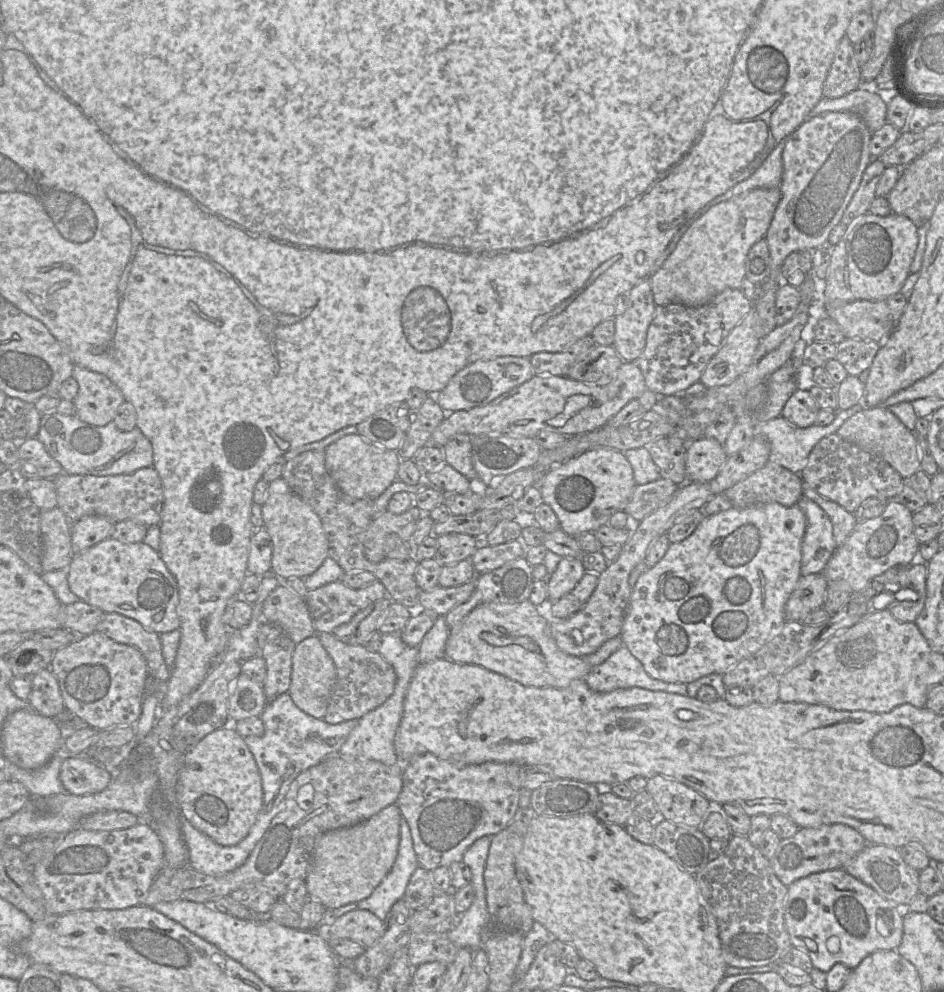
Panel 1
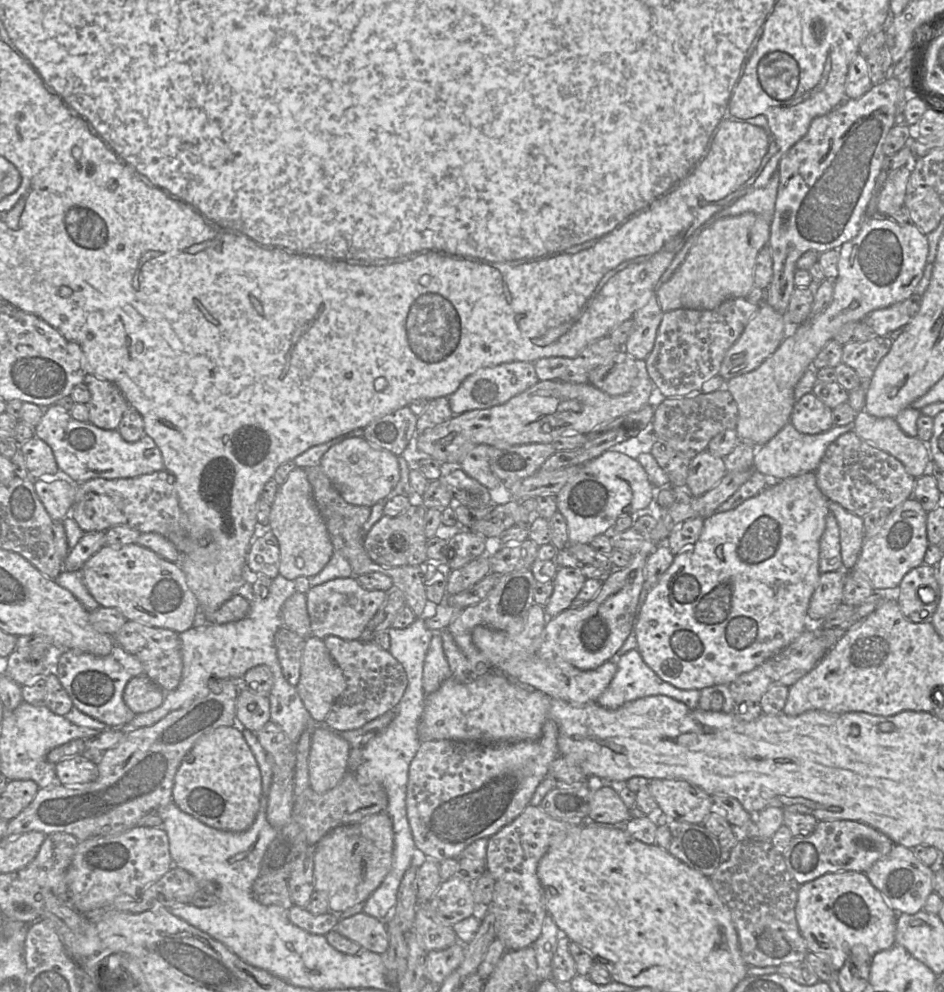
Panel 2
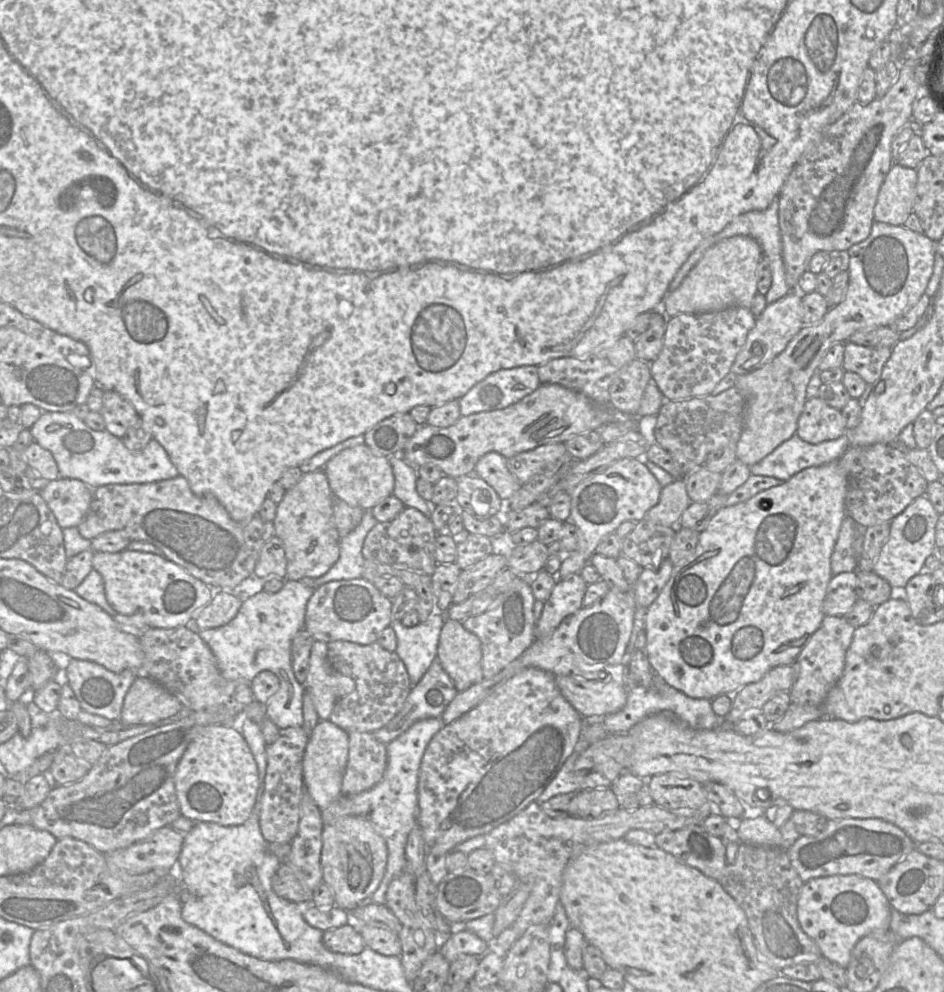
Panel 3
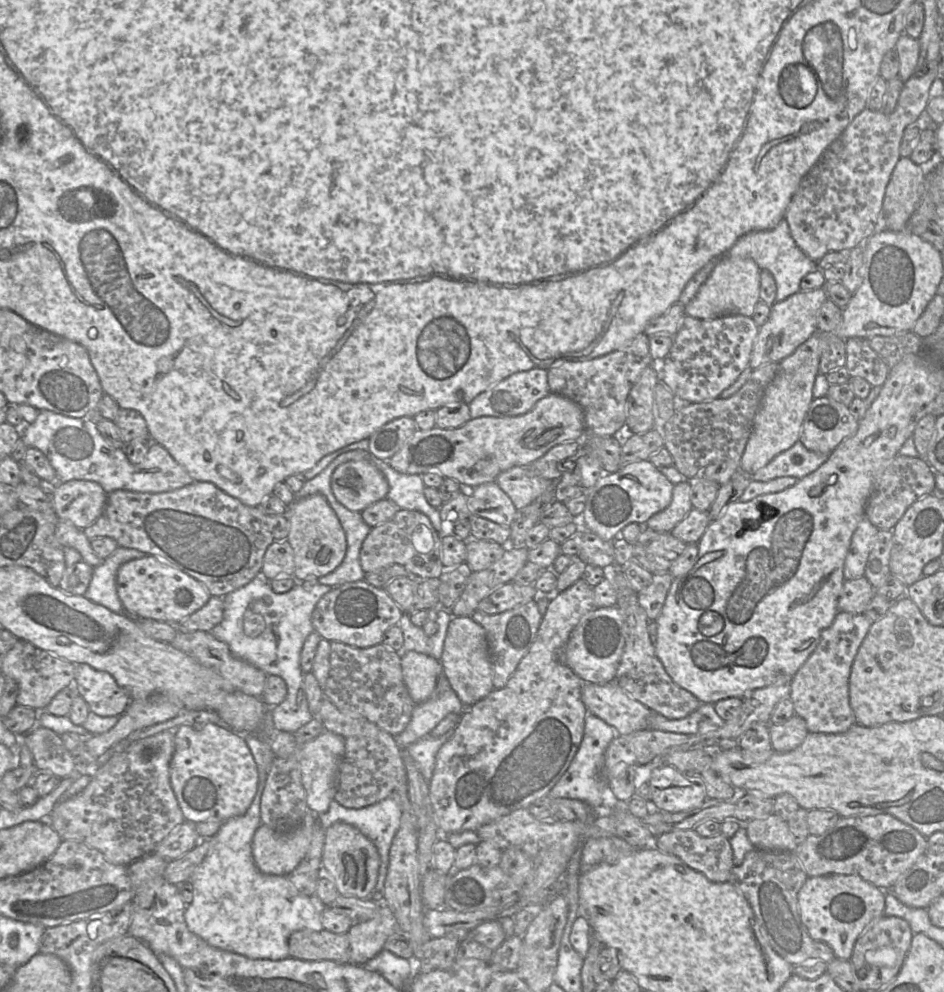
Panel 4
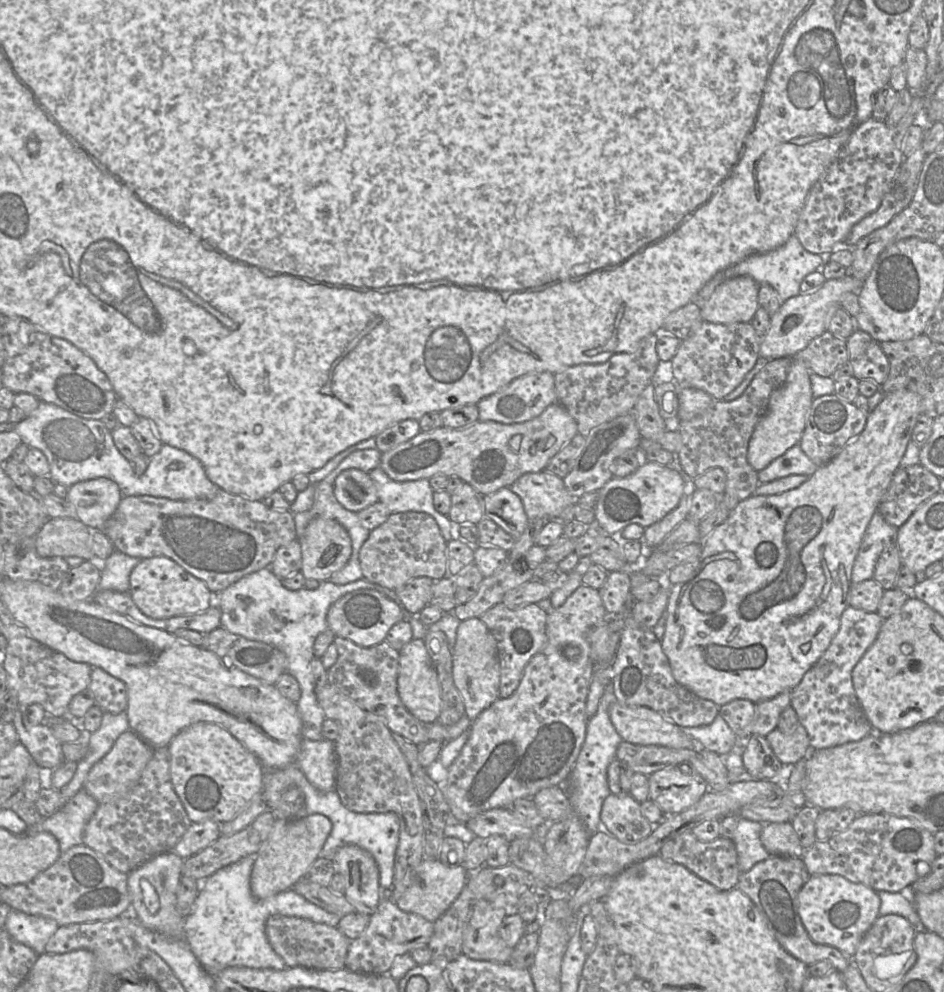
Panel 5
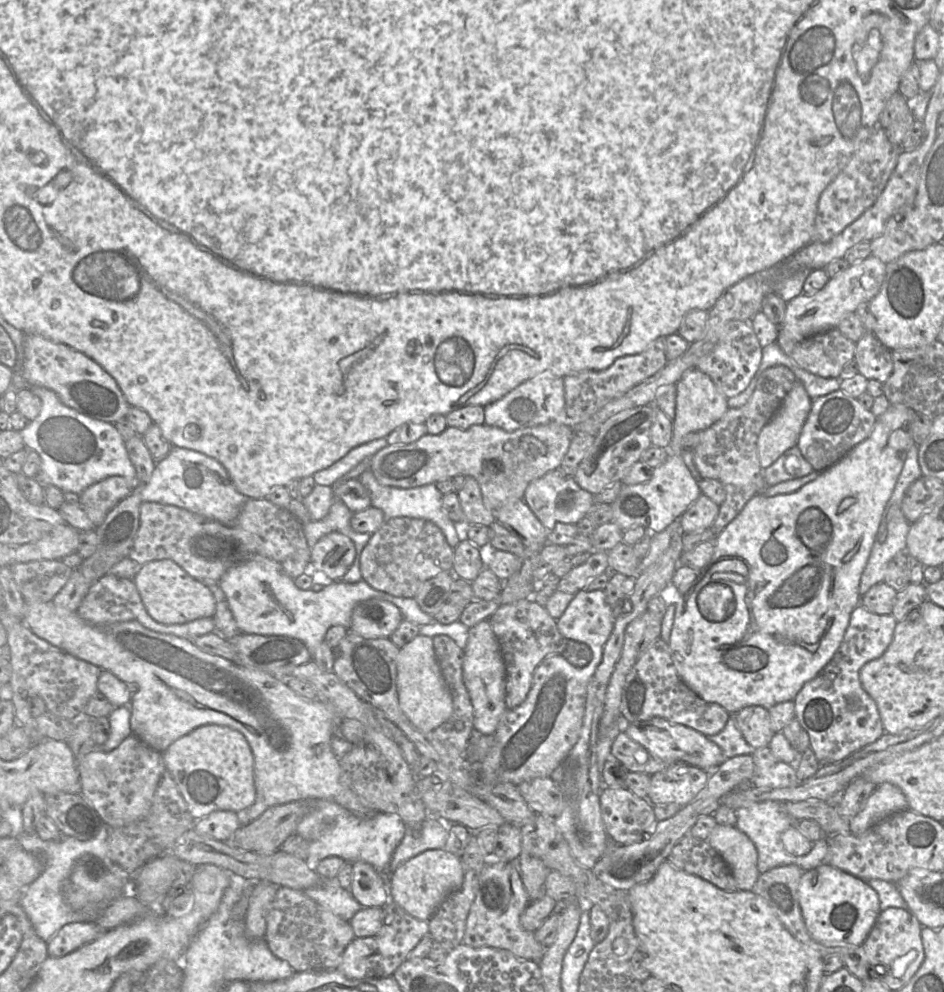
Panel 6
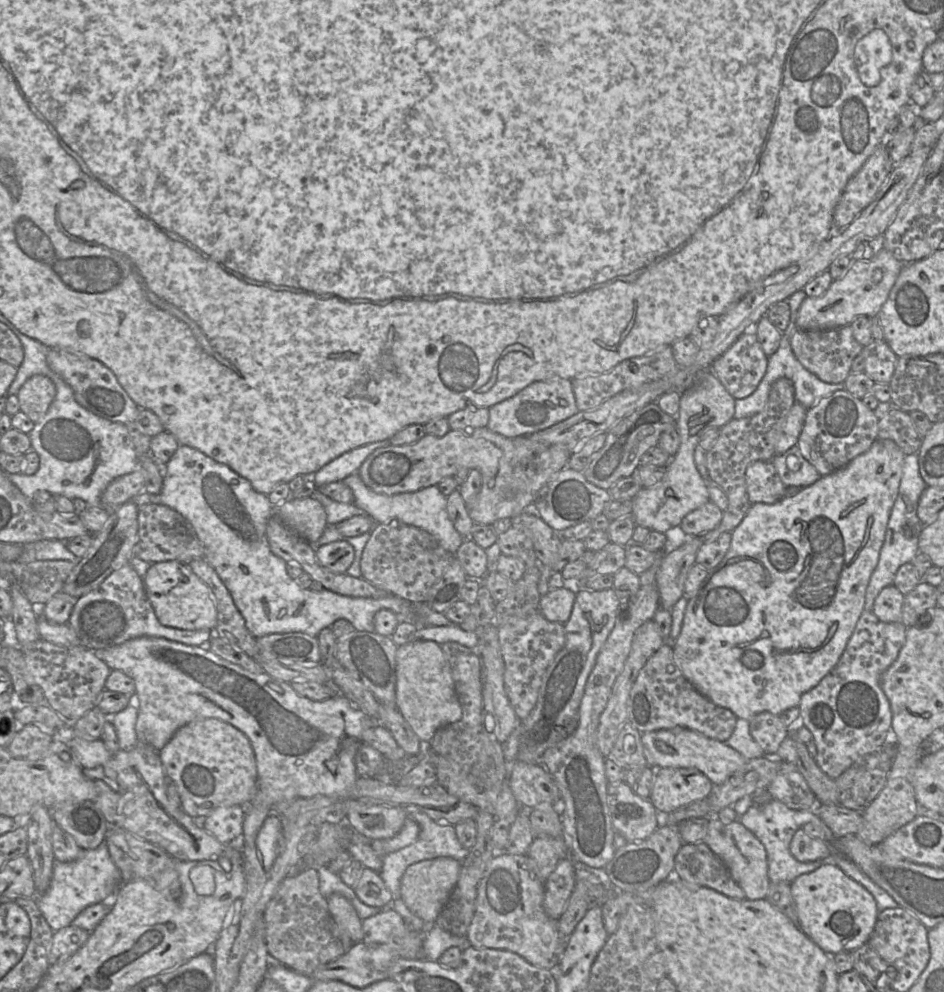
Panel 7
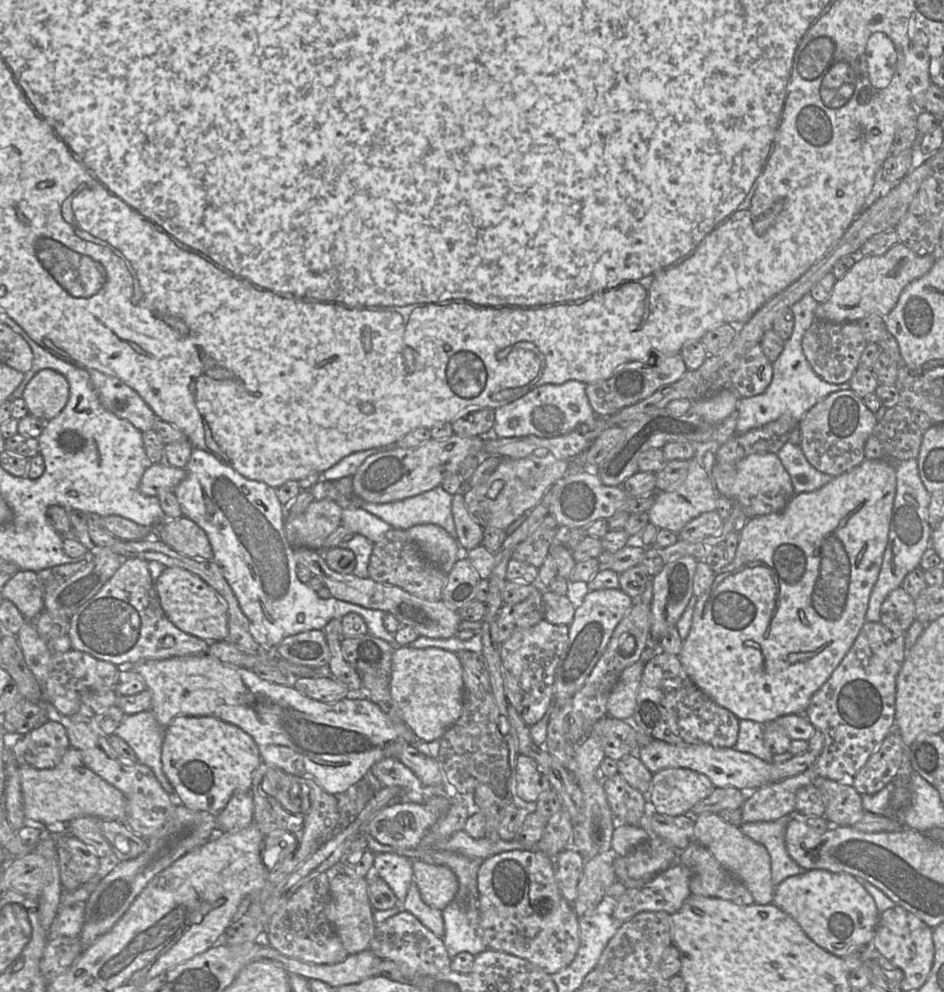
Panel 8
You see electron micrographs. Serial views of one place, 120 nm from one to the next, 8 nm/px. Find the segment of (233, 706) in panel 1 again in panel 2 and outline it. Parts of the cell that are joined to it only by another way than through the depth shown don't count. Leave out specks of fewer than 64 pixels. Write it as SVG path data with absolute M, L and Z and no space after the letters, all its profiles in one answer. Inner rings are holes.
M246 687L240 688L236 716L245 728L253 732L259 731L268 721L271 721L268 697L250 691Z

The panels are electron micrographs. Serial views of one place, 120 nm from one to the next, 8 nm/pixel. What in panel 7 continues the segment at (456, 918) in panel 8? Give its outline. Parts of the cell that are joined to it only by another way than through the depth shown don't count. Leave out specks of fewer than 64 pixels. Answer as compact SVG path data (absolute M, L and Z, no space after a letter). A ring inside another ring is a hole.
M426 925L427 932L423 933L423 950L421 959L438 961L441 955L451 947L461 950L470 946L466 936L452 935L439 926Z

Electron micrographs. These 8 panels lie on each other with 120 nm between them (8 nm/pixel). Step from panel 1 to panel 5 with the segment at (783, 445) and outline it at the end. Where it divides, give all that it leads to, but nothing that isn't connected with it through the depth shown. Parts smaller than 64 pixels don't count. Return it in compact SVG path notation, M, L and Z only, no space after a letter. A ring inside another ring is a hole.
M796 444L766 468L758 471L758 479L761 484L765 484L790 475L811 476L817 469L818 466L803 452L800 445Z

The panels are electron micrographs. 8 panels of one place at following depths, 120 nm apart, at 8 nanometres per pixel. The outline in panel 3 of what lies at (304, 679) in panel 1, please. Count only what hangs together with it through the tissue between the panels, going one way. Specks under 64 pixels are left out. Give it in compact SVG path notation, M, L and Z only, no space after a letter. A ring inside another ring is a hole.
M313 642L307 678L303 683L320 720L328 720L336 701L356 688L355 681L336 671L327 657L327 643Z

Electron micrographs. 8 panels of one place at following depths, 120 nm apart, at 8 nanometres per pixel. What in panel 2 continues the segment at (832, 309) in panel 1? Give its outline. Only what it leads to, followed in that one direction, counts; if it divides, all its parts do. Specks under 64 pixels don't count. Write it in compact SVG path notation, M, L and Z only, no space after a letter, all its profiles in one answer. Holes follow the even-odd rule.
M912 294L909 298L886 308L871 312L863 322L876 335L887 336L906 326L920 309L922 296Z

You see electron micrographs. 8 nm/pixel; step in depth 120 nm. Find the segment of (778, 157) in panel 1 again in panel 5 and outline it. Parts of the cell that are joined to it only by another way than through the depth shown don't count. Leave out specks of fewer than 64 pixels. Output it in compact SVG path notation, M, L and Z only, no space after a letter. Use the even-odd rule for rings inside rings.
M793 233L782 246L769 252L753 254L722 270L725 271L723 281L737 276L749 276L758 285L769 284L772 286L777 291L781 302L785 302L787 299L799 295L803 278L814 271L820 270L825 262L825 256L807 251Z

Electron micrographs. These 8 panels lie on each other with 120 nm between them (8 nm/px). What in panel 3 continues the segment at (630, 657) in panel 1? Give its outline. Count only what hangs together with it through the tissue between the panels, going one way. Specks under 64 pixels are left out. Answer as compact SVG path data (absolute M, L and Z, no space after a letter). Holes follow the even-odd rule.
M655 674L651 688L643 686L628 688L626 704L621 710L605 715L603 727L608 734L626 733L642 719L660 712L671 712L679 722L694 730L712 730L721 726L721 717L714 713L711 700L691 698L670 686L659 674Z

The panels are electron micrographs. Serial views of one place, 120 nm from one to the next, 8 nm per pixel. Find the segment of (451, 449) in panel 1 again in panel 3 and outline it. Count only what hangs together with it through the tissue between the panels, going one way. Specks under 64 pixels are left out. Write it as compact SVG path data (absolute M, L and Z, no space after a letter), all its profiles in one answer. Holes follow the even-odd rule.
M488 452L476 463L474 474L485 480L501 499L510 499L522 486L507 467L507 458Z

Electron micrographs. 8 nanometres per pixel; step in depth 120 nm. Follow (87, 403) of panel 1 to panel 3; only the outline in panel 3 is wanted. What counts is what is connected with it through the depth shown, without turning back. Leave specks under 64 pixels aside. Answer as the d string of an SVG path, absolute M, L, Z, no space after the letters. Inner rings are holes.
M103 390L103 406L99 412L105 422L105 429L121 438L140 417L134 406L117 392Z

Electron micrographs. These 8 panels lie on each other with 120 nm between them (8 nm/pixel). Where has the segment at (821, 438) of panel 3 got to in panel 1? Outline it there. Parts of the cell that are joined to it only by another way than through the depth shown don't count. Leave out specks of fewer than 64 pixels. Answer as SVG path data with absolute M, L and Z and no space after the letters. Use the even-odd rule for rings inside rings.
M805 378L800 380L800 387L786 402L782 416L799 428L807 428L815 424L820 408L808 390Z

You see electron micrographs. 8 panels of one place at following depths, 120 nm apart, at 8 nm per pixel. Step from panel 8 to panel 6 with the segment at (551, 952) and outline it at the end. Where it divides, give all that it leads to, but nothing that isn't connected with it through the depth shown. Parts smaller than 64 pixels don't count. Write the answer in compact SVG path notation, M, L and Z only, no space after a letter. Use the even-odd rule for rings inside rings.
M493 860L488 863L480 875L476 897L466 921L463 944L472 948L504 949L519 959L539 962L547 949L536 941L533 932L525 930L520 923L520 916L529 903L516 862Z

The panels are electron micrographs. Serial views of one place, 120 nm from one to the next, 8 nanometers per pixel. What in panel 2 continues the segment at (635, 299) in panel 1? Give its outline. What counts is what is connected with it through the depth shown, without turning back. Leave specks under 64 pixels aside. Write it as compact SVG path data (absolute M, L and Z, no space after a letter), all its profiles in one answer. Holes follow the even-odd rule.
M656 295L634 313L634 330L623 347L627 354L637 361L645 361L654 347L663 315Z

